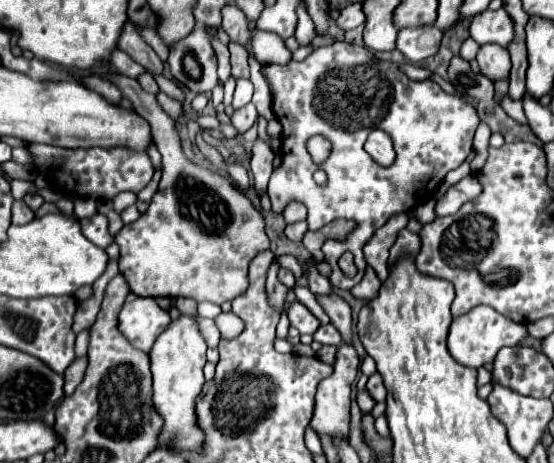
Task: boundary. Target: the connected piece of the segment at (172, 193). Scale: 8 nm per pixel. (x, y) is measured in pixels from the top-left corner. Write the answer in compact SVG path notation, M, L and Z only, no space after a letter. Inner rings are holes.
M94 66L90 72L110 80L122 92L122 96L126 96L132 102L134 110L150 122L156 148L162 154L162 180L148 210L136 222L124 226L114 238L116 244L120 246L120 262L118 262L120 274L124 274L124 278L128 280L130 290L142 298L182 296L182 298L192 298L196 302L208 300L214 304L222 304L236 298L248 288L248 266L252 258L260 250L268 248L268 236L264 232L262 214L228 178L222 178L212 170L196 166L190 160L186 160L180 148L180 138L176 134L174 120L162 110L154 94L142 90L134 78L112 74L108 66Z

